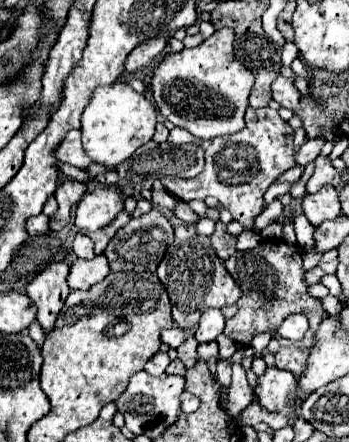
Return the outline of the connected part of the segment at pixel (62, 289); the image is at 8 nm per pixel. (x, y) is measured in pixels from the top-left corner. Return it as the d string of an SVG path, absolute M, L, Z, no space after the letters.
M51 263L27 285L27 295L39 309L37 321L45 333L53 331L57 315L71 291L67 285L67 275L69 267L65 263Z

